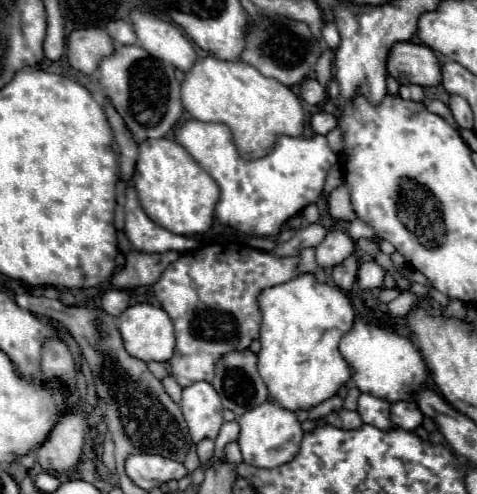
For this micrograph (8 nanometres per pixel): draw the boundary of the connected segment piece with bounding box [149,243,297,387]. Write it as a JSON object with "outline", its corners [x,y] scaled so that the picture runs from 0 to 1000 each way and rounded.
{"outline":[[[480,492],[480,496],[434,496],[421,504],[409,504],[405,512],[384,512],[367,532],[358,532],[338,565],[317,581],[317,593],[338,609],[346,634],[358,642],[367,662],[367,715],[350,735],[312,735],[317,755],[325,763],[342,767],[350,759],[367,763],[379,783],[392,783],[413,771],[442,771],[451,755],[451,731],[484,711],[509,711],[526,698],[530,682],[543,682],[543,658],[547,658],[547,630],[539,617],[539,597],[568,581],[589,577],[614,561],[623,561],[623,520],[572,520],[568,512],[530,504],[522,496],[505,492]]]}

